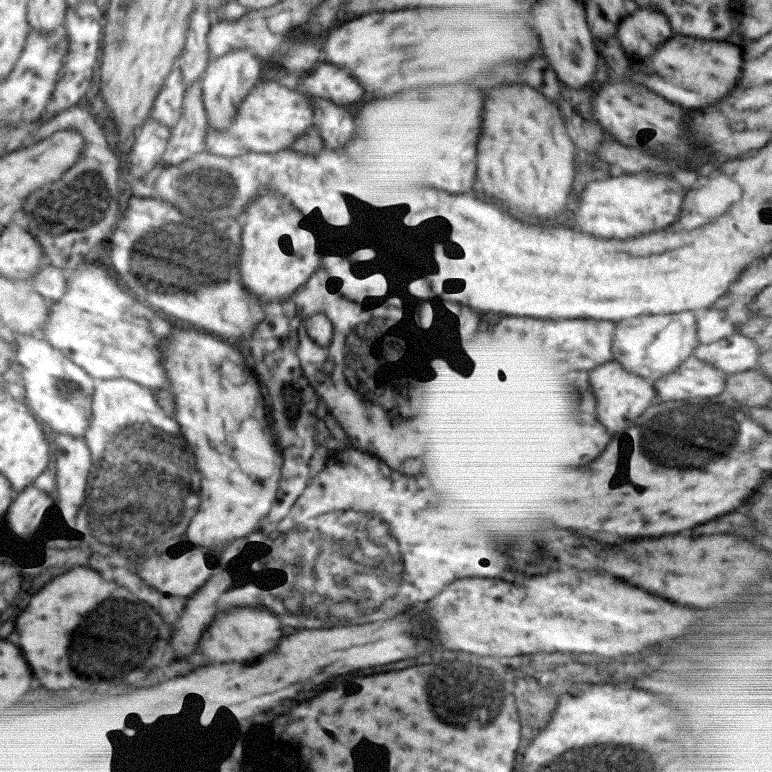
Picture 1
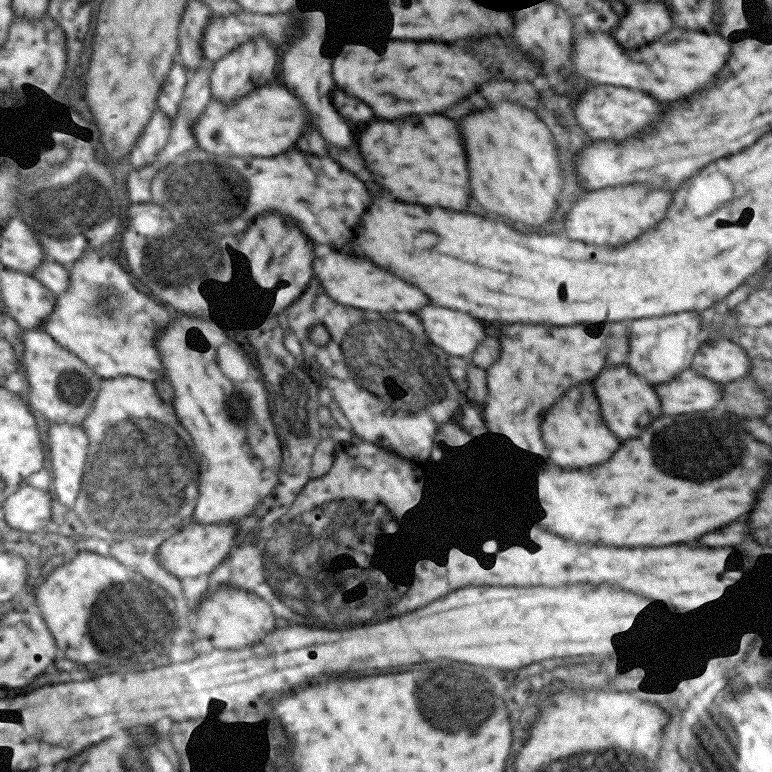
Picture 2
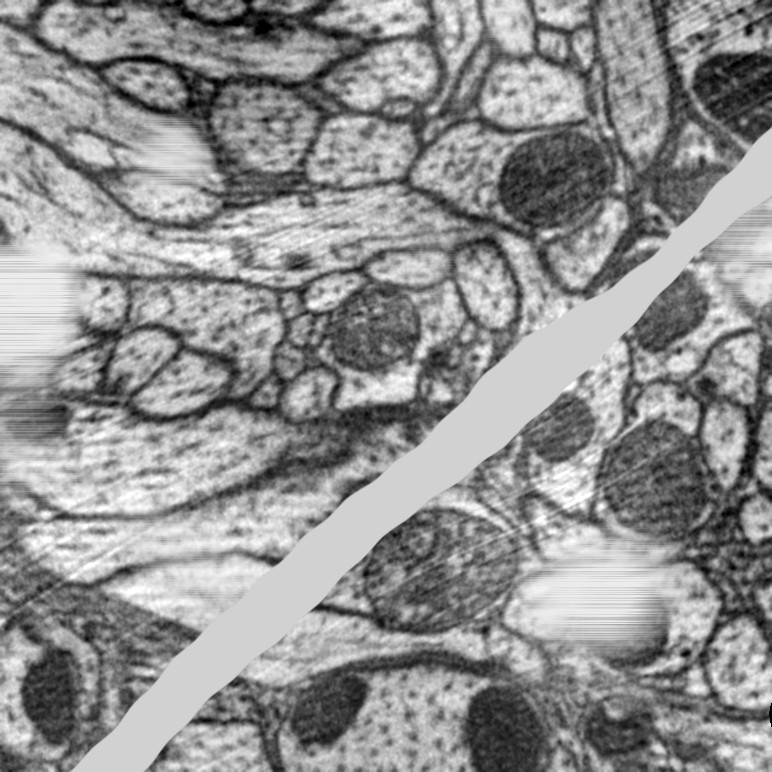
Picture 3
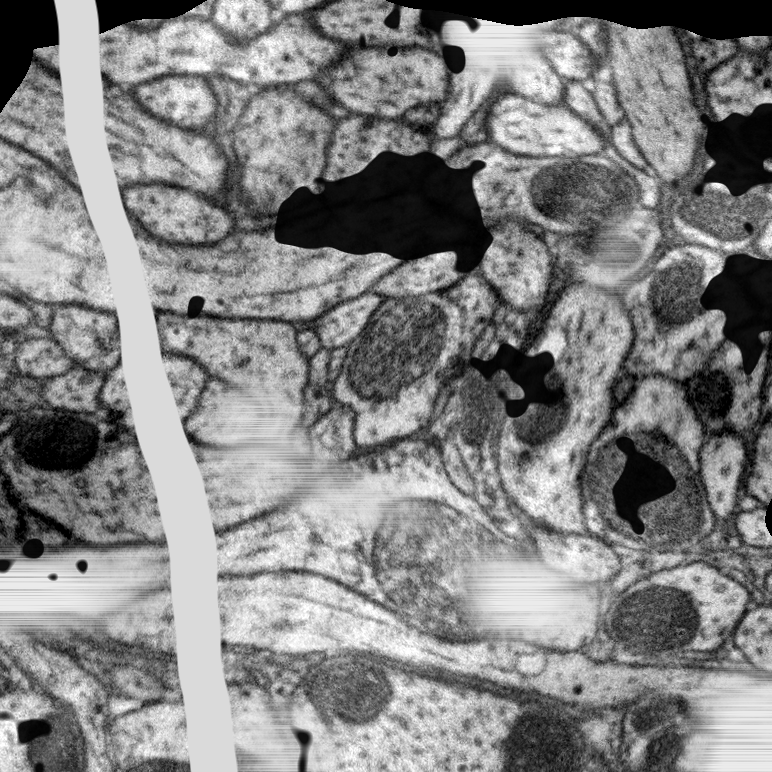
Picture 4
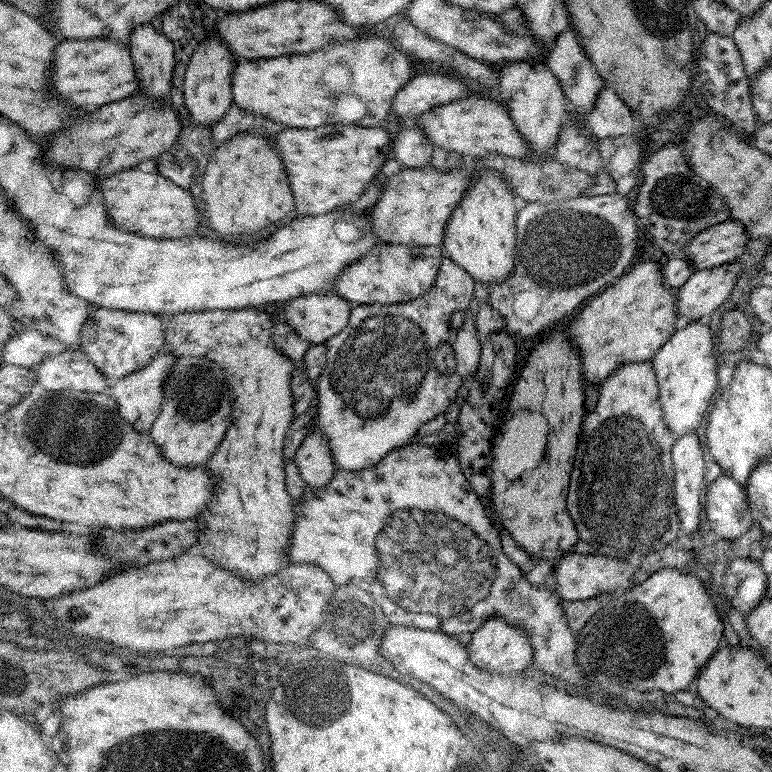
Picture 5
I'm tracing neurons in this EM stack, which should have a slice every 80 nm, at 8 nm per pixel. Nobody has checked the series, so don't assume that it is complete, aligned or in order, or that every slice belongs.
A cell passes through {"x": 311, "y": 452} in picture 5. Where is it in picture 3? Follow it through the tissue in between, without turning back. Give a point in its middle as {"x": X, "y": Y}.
{"x": 309, "y": 396}

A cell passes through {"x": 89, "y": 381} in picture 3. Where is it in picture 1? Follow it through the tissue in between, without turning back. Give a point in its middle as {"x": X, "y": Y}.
{"x": 693, "y": 379}

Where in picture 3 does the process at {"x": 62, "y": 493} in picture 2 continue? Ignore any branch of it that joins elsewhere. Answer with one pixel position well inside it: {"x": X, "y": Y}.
{"x": 726, "y": 439}

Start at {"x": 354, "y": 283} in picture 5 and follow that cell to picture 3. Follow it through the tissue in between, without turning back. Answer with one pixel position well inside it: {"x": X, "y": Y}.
{"x": 410, "y": 269}

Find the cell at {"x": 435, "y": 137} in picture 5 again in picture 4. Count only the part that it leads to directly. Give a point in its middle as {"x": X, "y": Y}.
{"x": 527, "y": 128}

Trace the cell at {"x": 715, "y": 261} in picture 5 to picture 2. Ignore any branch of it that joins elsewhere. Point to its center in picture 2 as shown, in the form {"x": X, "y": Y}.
{"x": 17, "y": 251}

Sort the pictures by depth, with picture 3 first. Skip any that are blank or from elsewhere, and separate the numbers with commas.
3, 4, 2, 1, 5

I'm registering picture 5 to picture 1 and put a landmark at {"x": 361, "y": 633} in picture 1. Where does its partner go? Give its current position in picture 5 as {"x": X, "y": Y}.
{"x": 407, "y": 635}

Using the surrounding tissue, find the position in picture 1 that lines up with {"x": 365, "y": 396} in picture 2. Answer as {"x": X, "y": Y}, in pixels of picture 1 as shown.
{"x": 358, "y": 399}

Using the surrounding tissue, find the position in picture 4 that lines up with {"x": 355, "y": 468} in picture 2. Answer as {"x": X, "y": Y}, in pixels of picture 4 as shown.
{"x": 421, "y": 467}

